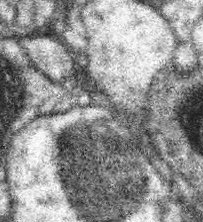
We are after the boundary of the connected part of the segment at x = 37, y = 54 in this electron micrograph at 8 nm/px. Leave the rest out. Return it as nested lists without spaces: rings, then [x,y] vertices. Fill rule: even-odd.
[[[47,30],[32,36],[18,36],[16,42],[31,66],[55,83],[62,83],[67,77],[81,76],[79,67],[69,48],[59,37]]]

